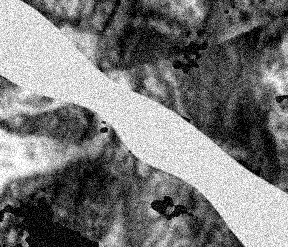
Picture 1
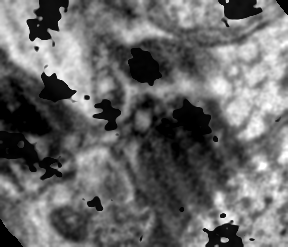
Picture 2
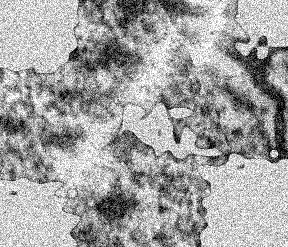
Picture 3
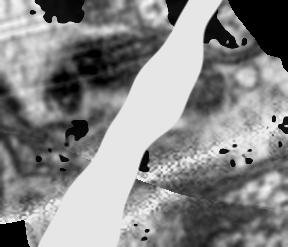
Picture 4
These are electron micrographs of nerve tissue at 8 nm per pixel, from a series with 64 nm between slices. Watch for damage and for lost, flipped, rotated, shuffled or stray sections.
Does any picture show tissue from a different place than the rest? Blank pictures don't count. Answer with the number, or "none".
3

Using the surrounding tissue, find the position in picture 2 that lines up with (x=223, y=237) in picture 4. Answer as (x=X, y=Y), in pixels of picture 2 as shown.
(x=198, y=225)

